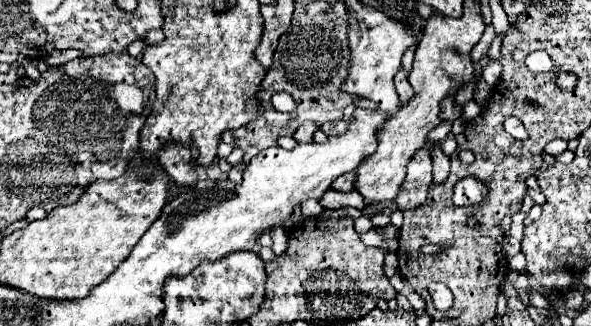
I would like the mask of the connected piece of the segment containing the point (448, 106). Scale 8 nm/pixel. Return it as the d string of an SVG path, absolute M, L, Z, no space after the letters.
M445 98L445 100L441 102L441 104L443 104L443 114L441 114L441 118L443 118L443 120L453 122L453 120L457 120L457 118L459 118L461 108L455 108L453 100L455 100L455 98Z

